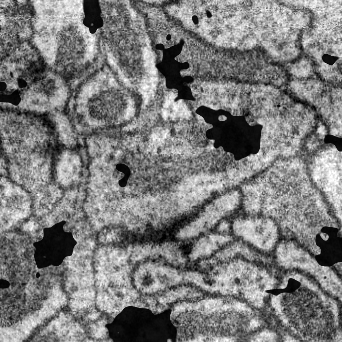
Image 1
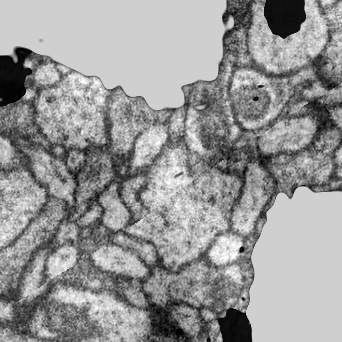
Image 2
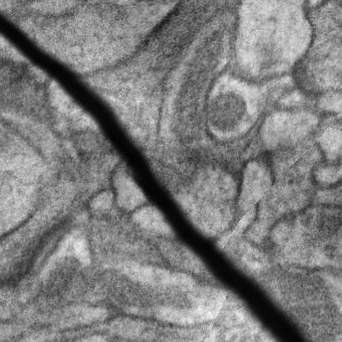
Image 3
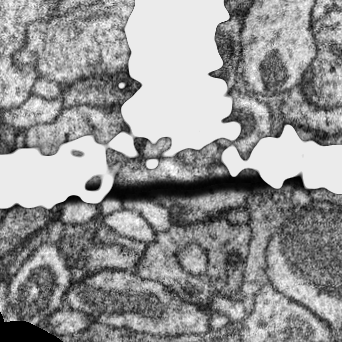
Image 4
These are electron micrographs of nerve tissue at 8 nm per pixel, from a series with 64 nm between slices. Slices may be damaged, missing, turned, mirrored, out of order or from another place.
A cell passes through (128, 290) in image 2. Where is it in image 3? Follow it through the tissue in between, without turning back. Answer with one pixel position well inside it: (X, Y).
(167, 248)

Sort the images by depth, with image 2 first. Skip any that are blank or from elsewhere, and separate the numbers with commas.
2, 3, 4, 1

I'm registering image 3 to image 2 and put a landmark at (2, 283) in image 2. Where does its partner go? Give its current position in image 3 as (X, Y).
(10, 266)

